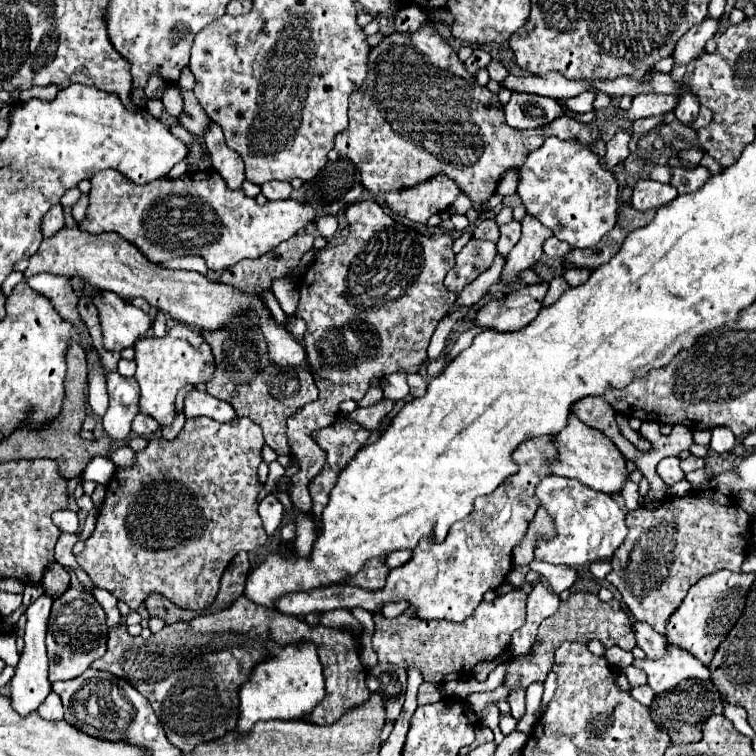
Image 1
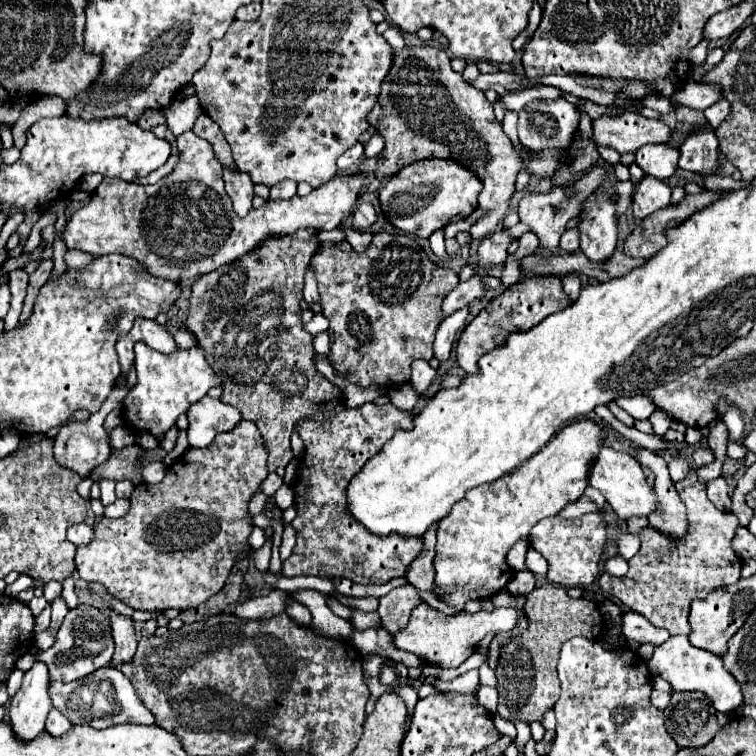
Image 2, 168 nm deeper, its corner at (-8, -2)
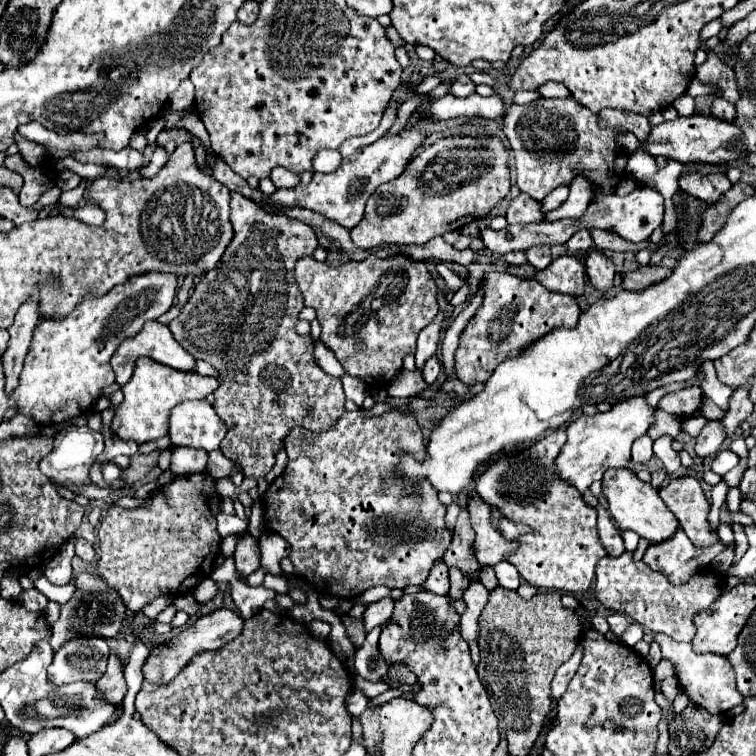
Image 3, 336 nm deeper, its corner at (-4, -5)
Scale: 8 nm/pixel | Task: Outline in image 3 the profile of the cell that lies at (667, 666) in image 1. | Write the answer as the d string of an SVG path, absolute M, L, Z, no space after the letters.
M654 633L654 641L662 649L662 659L668 659L672 663L674 675L680 679L680 687L692 703L704 707L710 715L720 715L730 711L736 703L744 701L744 697L736 689L734 671L724 655L714 655L714 653L698 655L692 651L690 643L678 643L664 633Z

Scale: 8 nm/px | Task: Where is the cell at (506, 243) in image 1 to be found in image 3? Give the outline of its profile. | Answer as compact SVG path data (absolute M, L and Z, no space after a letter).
M538 245L538 247L530 247L524 251L526 259L530 265L534 265L536 269L546 269L552 263L552 255L550 255L550 245Z

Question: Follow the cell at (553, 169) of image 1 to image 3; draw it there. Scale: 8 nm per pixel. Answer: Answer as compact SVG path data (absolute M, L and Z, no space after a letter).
M592 249L586 257L586 275L590 279L590 283L600 289L600 291L608 291L612 287L614 281L614 263L610 257L604 255L604 251Z

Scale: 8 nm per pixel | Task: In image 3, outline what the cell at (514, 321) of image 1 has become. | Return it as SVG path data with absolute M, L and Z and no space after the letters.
M486 273L484 283L484 301L460 333L460 345L456 351L454 369L458 379L466 385L484 383L504 359L514 357L554 327L574 327L580 315L574 297L552 293L536 279L520 279L510 273Z

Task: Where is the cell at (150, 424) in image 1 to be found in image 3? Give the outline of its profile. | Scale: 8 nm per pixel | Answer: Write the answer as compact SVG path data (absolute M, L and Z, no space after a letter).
M170 447L172 459L170 459L170 473L174 475L190 475L206 469L208 453L202 453L200 449L186 449L186 447Z

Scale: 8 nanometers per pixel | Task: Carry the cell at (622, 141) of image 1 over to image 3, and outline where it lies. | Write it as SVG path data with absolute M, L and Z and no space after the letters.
M520 193L518 197L512 199L508 211L506 211L506 219L508 223L542 223L546 217L546 213L542 211L542 203L532 199L526 193Z

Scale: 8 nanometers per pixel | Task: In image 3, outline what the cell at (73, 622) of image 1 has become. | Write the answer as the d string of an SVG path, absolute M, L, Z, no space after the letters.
M74 637L66 641L48 667L48 679L54 685L68 685L74 681L96 683L106 671L110 649L102 637Z

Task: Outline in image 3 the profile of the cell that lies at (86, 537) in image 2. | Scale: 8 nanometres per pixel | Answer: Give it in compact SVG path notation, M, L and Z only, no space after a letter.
M76 539L76 555L84 561L94 561L94 549L86 539Z

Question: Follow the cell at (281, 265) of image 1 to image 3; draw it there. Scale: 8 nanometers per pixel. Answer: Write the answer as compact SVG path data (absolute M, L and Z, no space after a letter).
M236 191L230 193L230 221L234 225L234 239L232 243L228 245L226 253L224 253L224 259L218 261L218 265L204 273L200 277L200 281L194 285L192 289L192 295L188 299L188 303L184 305L184 309L180 311L180 315L168 325L174 339L194 357L200 357L204 359L206 363L210 363L218 373L218 381L220 381L220 387L214 391L214 409L216 413L220 415L220 419L228 425L228 435L224 437L224 443L220 445L220 451L232 459L232 461L240 461L242 469L244 469L244 477L246 479L262 479L266 477L274 463L276 463L276 453L282 449L282 441L284 437L288 435L288 431L294 427L294 425L300 425L300 427L308 427L310 431L326 431L328 427L332 427L332 423L336 423L336 419L340 419L340 415L344 413L344 389L342 389L342 383L340 379L324 373L320 369L320 365L316 363L314 359L314 343L312 343L312 337L310 335L298 335L296 333L296 323L298 323L298 313L300 309L304 307L304 299L300 295L300 289L298 289L298 283L294 279L294 265L300 257L306 257L306 255L312 255L312 251L318 247L318 237L316 233L312 231L312 227L308 227L306 223L298 221L298 219L292 219L292 217L286 217L286 215L266 215L262 211L258 211L256 203L252 199L246 199L244 195L238 195Z

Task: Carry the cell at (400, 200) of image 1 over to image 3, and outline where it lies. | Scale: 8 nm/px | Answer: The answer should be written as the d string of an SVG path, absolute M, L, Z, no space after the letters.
M450 137L438 139L420 151L394 181L382 183L366 203L362 221L350 231L352 243L372 249L382 243L424 245L434 235L448 233L448 225L462 219L478 219L490 213L510 191L508 155L498 137Z

